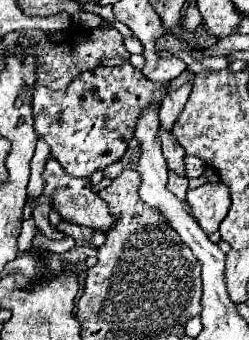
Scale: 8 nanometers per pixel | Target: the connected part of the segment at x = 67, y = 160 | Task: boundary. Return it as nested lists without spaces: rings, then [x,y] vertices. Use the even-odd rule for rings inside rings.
[[[123,62],[121,66],[105,68],[97,66],[79,74],[65,90],[49,90],[39,86],[33,94],[35,130],[51,146],[51,156],[63,164],[63,168],[77,176],[89,178],[95,170],[119,160],[127,142],[133,138],[133,128],[149,102],[161,102],[163,90],[171,82],[159,86],[143,78],[141,70]]]

